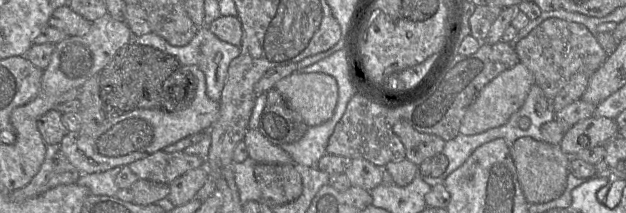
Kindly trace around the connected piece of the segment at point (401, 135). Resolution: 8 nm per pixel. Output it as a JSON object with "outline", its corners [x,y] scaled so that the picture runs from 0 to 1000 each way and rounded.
{"outline":[[[633,573],[628,615],[647,690],[647,742],[668,779],[693,728],[706,718],[712,671],[696,634],[661,610],[650,573]]]}

